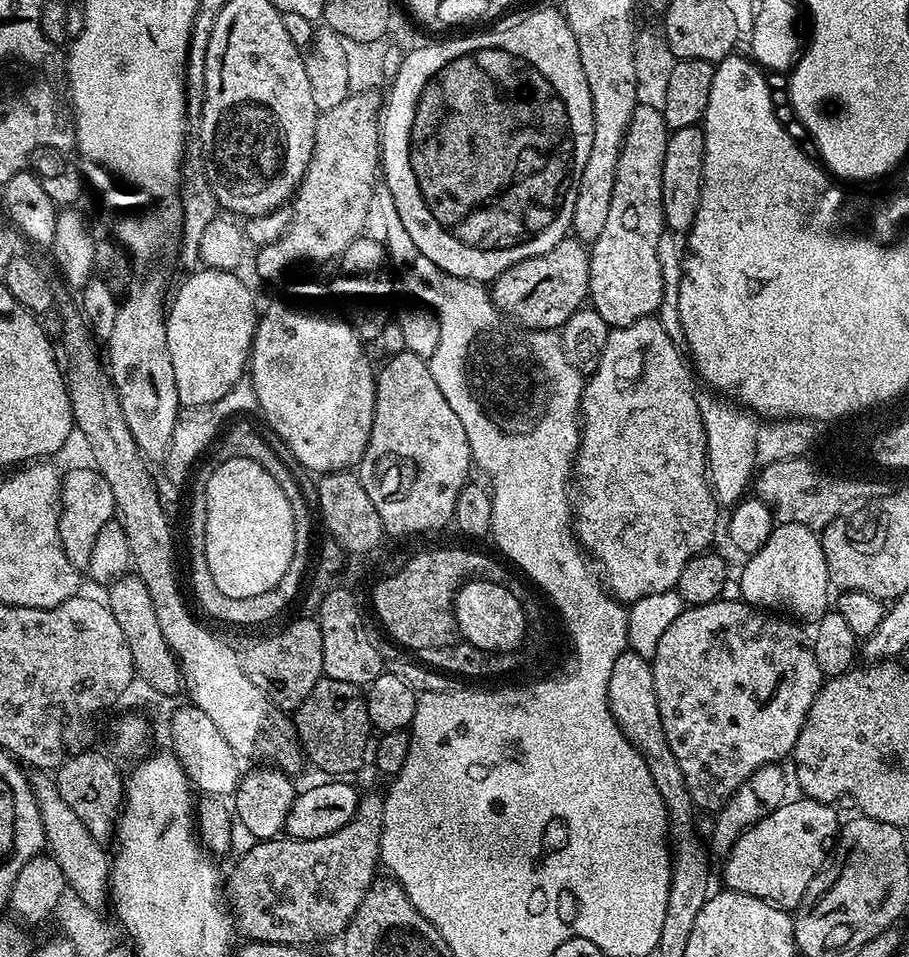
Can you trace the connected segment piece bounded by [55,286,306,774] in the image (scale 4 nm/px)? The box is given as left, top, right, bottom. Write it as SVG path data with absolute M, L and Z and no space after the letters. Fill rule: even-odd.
M60 286L55 289L56 303L64 323L64 338L62 341L62 360L66 365L66 383L68 385L68 397L72 403L72 419L75 427L88 439L92 447L92 460L96 471L110 482L110 490L114 490L114 502L118 519L126 538L130 542L130 554L132 555L132 568L135 575L146 586L150 594L150 602L154 602L154 614L158 617L158 626L162 629L162 638L166 638L166 646L176 658L180 665L180 678L183 691L188 691L187 699L198 710L204 711L226 742L236 751L237 756L245 761L263 762L265 765L278 768L282 772L296 774L300 767L305 767L306 757L300 746L300 739L296 736L296 726L293 717L287 711L279 708L270 698L250 682L243 669L241 656L235 652L233 645L227 640L219 640L204 624L199 624L192 617L184 596L180 593L180 576L176 573L176 540L172 537L172 524L160 505L160 496L156 493L156 484L148 477L149 465L141 456L138 446L134 442L134 434L130 434L130 426L126 426L126 418L122 414L120 396L116 387L112 385L112 377L106 371L102 352L96 349L97 337L93 336L92 329L84 321L84 313L80 305L74 299L73 293L67 287Z

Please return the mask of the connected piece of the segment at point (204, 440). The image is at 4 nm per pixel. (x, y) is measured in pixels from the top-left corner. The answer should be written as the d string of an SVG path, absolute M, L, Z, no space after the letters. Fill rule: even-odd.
M245 378L239 380L226 394L222 394L222 398L218 398L218 402L210 402L206 406L181 407L180 413L176 415L176 421L174 422L174 432L170 438L168 455L162 461L162 467L164 467L165 474L168 475L169 482L172 484L182 483L184 475L188 472L188 467L208 447L208 451L213 447L214 441L221 435L225 425L241 414L252 414L248 412L255 413L257 411L257 402L258 394L254 392L252 381L251 379Z

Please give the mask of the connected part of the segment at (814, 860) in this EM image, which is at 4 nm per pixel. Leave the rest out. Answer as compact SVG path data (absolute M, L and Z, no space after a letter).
M799 799L780 804L766 818L741 832L722 860L723 887L727 891L753 896L785 910L794 910L802 902L810 882L823 870L836 847L842 820L836 817L838 812L832 804Z

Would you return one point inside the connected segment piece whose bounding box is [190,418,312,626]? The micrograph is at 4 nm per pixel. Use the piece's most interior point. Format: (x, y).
(242, 441)

